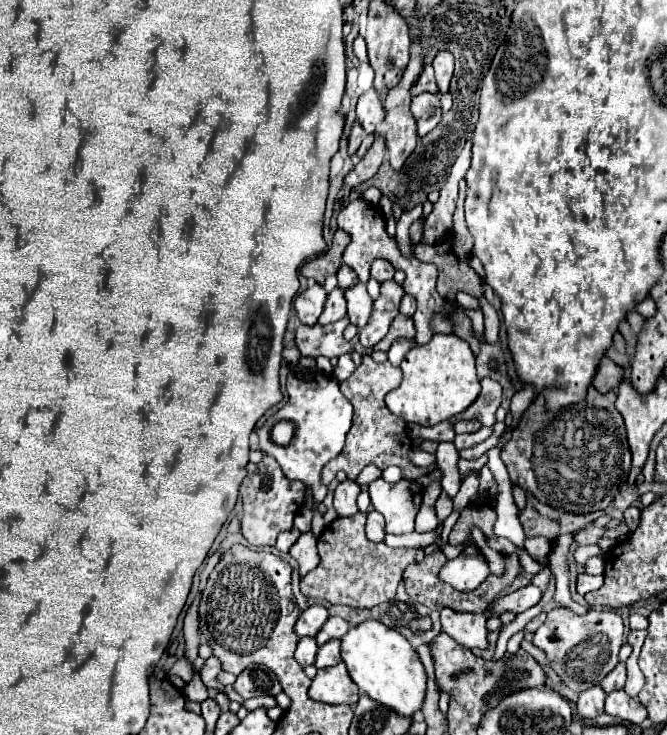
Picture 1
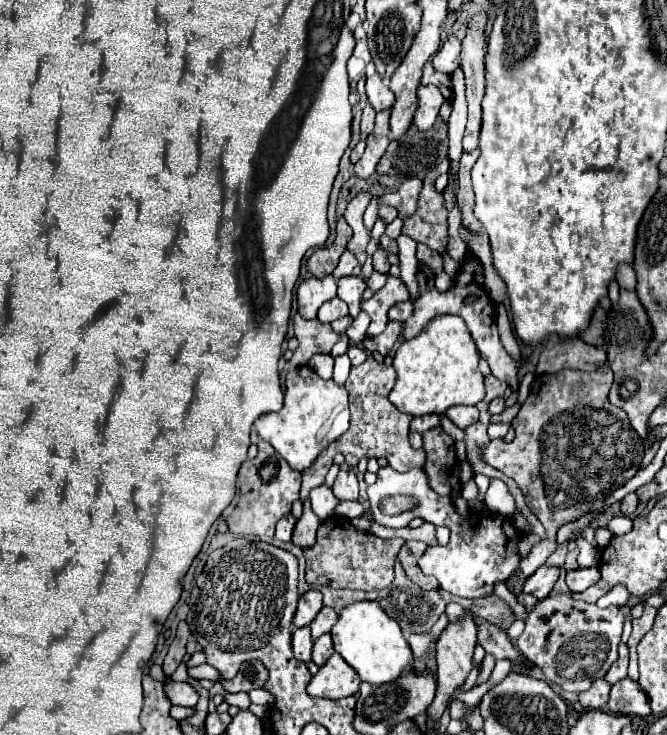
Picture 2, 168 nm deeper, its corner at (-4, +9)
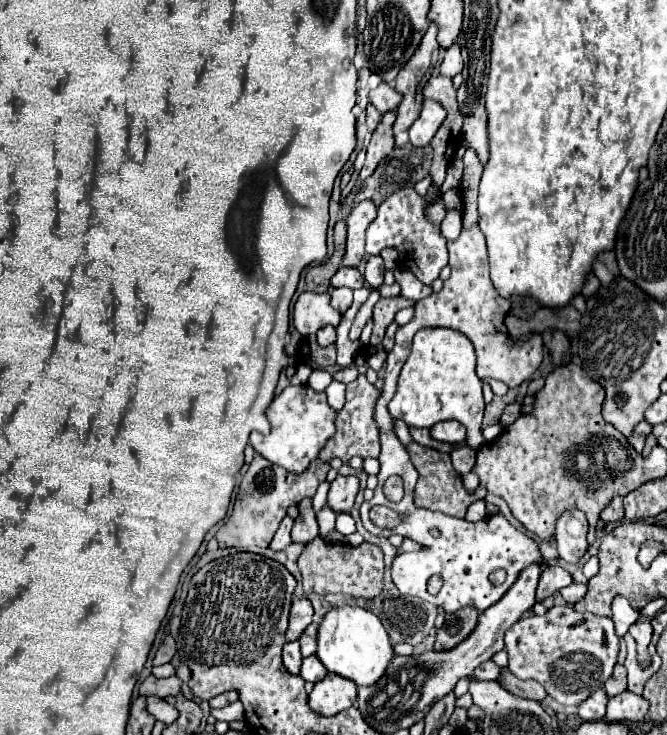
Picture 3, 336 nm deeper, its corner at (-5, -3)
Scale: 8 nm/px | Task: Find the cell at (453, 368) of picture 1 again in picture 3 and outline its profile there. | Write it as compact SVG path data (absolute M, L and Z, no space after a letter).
M423 328L415 334L411 354L399 374L397 390L387 410L393 418L401 418L407 426L431 428L443 420L457 420L467 428L467 440L481 438L481 422L485 402L481 396L483 382L475 374L475 350L471 340L447 328Z

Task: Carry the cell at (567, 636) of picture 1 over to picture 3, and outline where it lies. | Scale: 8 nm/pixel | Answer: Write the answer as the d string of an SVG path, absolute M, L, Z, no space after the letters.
M553 606L543 616L529 616L515 622L505 632L505 650L509 656L509 672L519 680L537 680L545 692L555 698L563 706L577 706L581 704L595 688L603 688L605 680L613 674L613 666L617 662L619 652L619 638L615 636L613 620L601 618L591 612L577 612L573 606Z

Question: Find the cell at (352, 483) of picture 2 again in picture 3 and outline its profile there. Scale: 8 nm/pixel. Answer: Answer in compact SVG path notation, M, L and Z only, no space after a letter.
M337 476L331 482L329 494L327 494L327 504L335 512L351 512L357 490L359 490L359 478L357 476Z

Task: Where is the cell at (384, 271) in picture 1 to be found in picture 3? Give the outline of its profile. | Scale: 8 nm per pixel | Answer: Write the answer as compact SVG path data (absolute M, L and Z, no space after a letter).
M369 256L367 266L365 266L365 280L371 288L379 288L383 284L383 258L381 256Z

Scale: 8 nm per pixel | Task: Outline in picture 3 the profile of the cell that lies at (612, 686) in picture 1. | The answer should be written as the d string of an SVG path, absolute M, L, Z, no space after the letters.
M617 664L613 676L605 682L605 692L607 692L607 696L615 696L625 690L627 690L627 672L625 672L625 666Z

